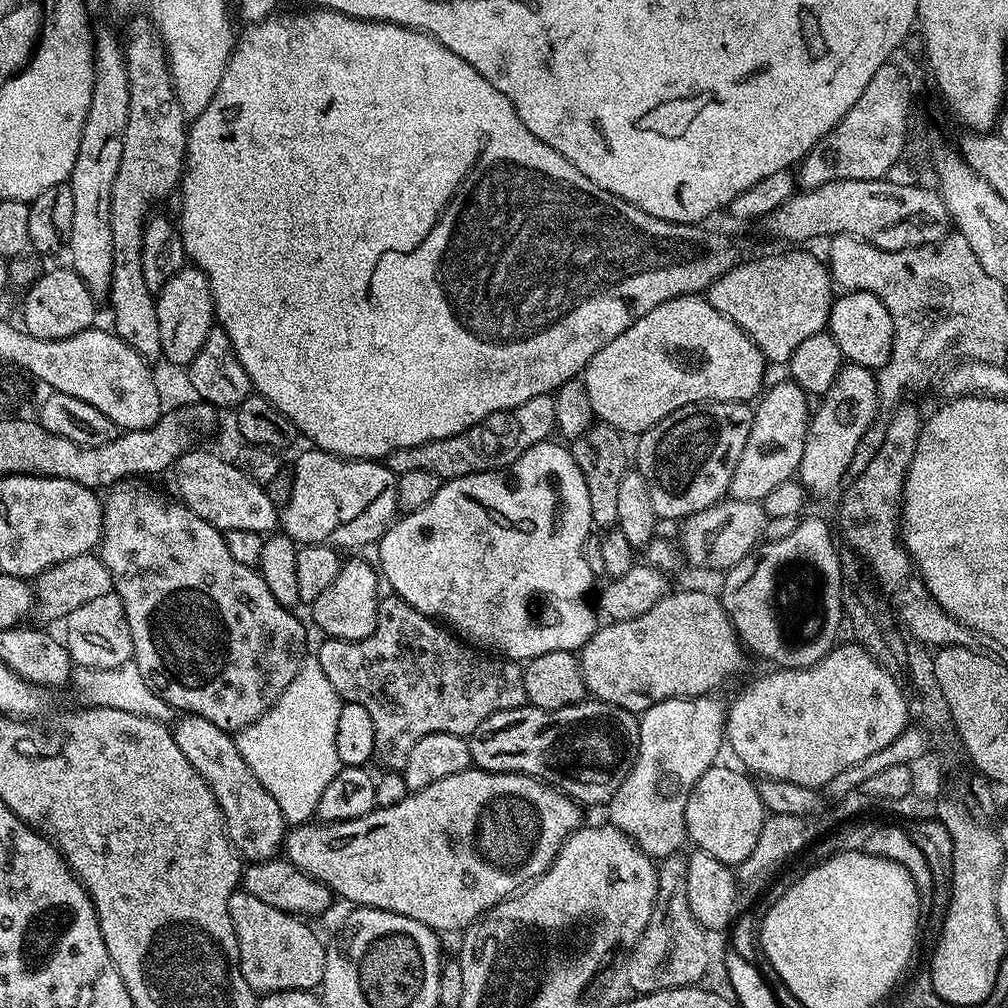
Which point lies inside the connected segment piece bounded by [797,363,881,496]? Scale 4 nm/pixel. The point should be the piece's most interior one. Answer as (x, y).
(845, 413)

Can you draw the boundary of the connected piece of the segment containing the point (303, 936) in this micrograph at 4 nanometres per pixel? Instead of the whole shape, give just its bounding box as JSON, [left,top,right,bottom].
[228,890,325,994]

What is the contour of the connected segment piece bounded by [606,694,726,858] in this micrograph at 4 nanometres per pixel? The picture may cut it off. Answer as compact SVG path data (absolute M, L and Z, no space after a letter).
M715 695L686 696L659 700L639 717L640 745L630 774L612 795L606 811L612 815L611 827L631 838L647 856L663 858L677 855L686 844L686 802L702 774L717 763L716 755L726 744L726 708L716 701Z

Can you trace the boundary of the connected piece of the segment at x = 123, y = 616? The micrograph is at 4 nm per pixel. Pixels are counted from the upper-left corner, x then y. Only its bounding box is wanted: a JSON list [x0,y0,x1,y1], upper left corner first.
[66,591,132,670]

